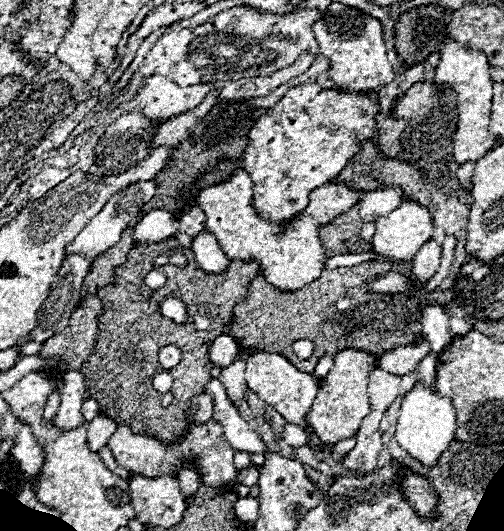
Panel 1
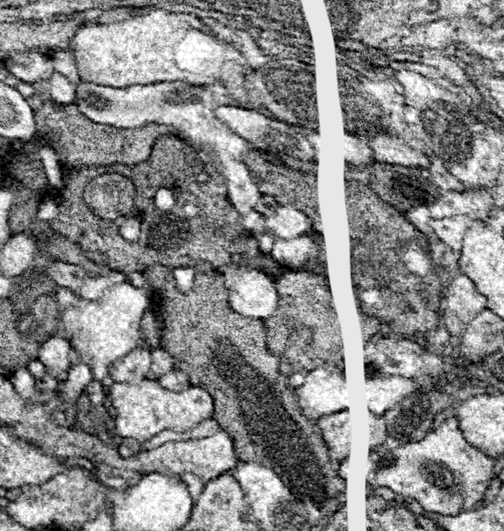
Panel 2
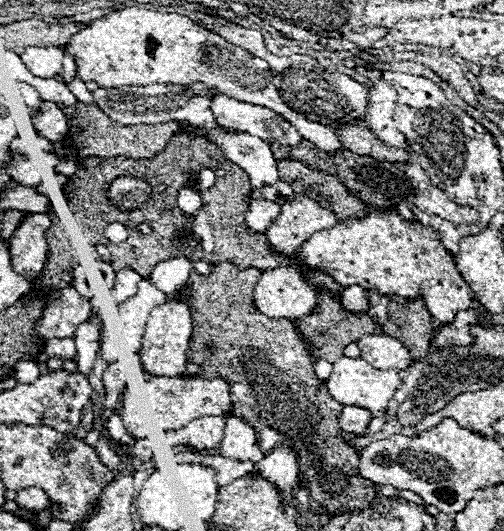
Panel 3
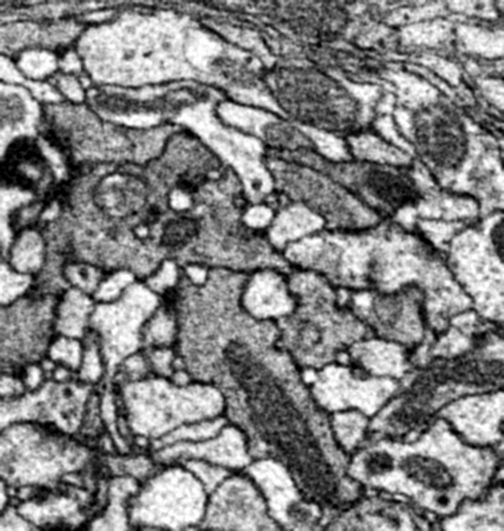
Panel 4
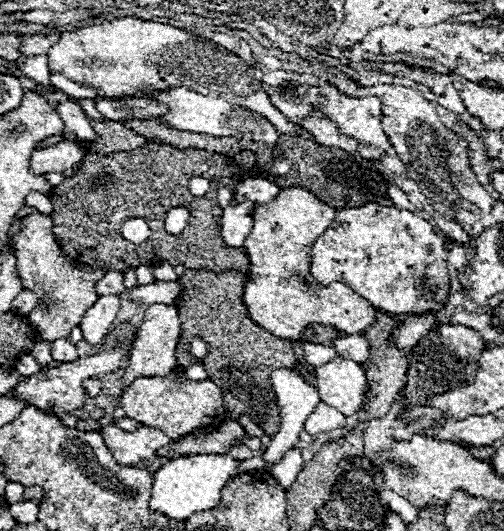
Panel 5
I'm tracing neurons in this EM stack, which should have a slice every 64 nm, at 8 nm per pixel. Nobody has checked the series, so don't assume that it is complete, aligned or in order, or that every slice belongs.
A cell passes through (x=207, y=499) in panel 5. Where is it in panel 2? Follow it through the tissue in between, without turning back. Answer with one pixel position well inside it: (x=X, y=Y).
(x=158, y=507)

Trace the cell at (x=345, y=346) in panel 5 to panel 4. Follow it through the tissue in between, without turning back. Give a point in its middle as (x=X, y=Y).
(x=377, y=357)

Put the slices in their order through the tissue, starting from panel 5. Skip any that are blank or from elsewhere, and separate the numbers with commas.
5, 1, 3, 4, 2

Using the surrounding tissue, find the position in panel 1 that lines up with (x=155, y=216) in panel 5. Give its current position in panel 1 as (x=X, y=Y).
(x=166, y=332)

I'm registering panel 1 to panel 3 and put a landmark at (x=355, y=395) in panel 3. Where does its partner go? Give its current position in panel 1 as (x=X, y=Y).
(x=412, y=240)

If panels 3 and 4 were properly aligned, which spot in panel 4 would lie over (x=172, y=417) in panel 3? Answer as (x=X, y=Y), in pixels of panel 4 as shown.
(x=165, y=420)

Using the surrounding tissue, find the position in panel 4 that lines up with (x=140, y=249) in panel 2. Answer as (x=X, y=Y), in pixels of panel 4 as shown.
(x=153, y=247)

